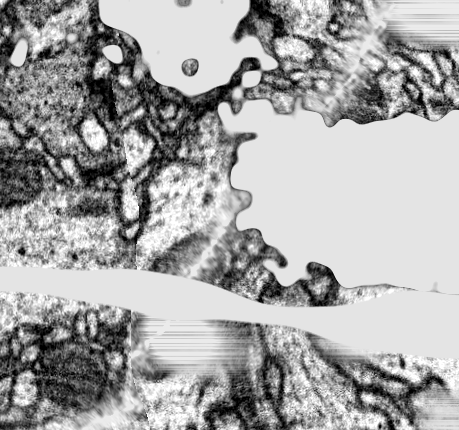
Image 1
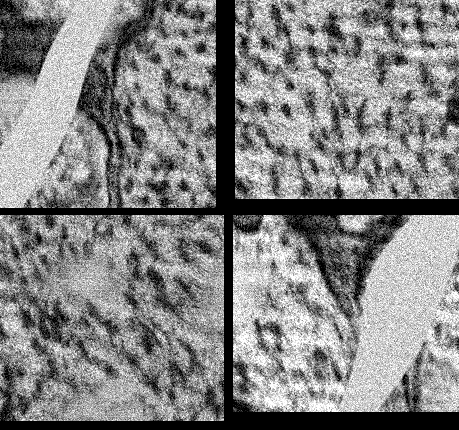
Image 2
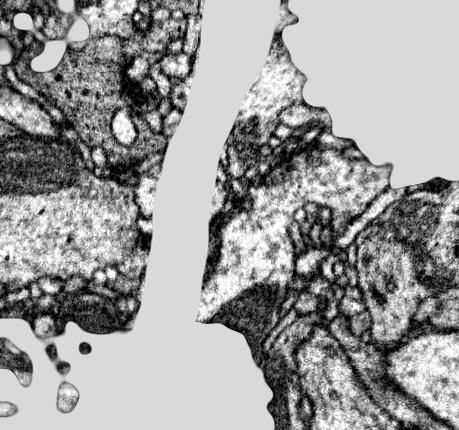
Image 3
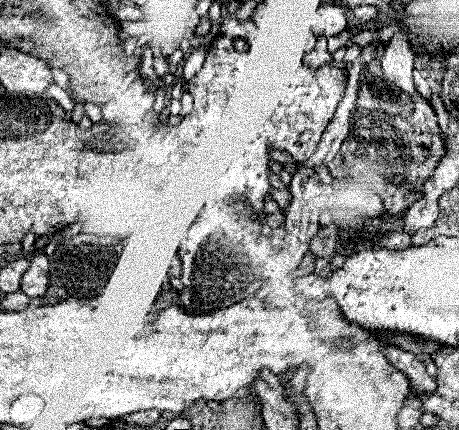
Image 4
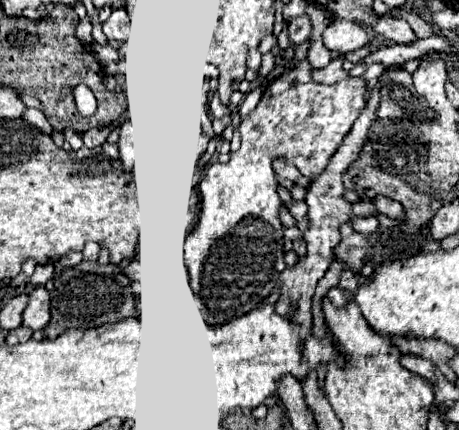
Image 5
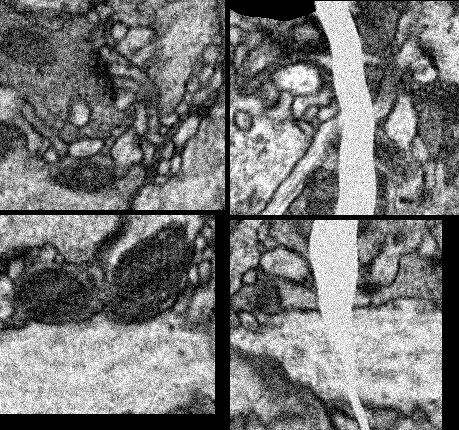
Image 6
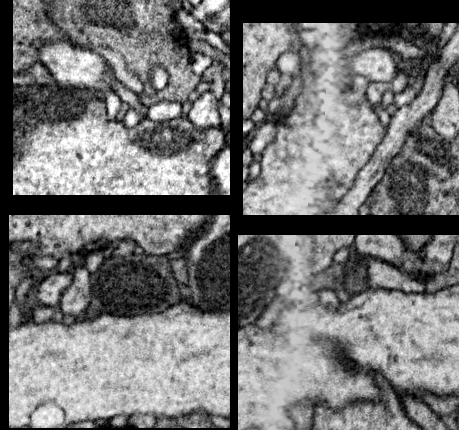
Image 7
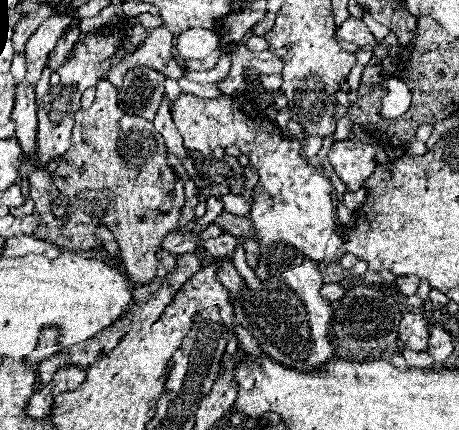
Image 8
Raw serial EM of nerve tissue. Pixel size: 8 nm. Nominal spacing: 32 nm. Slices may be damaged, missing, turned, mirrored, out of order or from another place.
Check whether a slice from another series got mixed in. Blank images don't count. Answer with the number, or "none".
2

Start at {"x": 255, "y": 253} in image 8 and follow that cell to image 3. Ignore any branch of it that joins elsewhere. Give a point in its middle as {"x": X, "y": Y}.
{"x": 289, "y": 301}

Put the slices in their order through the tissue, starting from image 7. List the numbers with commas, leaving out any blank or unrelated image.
7, 6, 4, 5, 1, 3, 8

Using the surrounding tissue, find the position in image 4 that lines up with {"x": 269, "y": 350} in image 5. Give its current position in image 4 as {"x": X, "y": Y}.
{"x": 244, "y": 344}

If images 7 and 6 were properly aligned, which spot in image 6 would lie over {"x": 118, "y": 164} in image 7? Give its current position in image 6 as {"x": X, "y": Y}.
{"x": 41, "y": 200}

